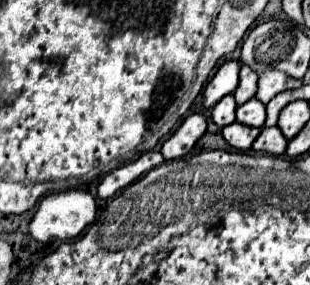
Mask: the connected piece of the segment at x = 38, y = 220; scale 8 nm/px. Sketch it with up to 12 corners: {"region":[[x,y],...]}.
{"region":[[90,192],[42,198],[30,220],[38,242],[76,238],[96,220]]}

